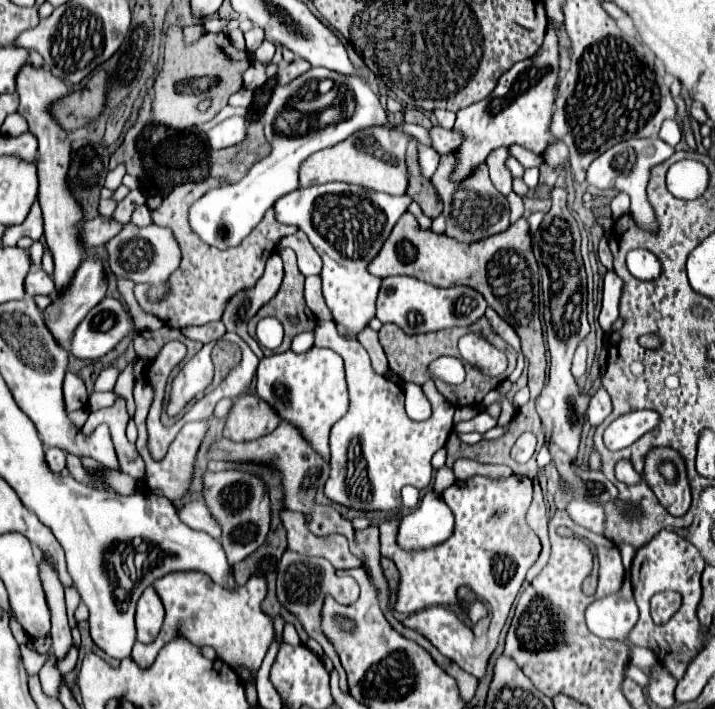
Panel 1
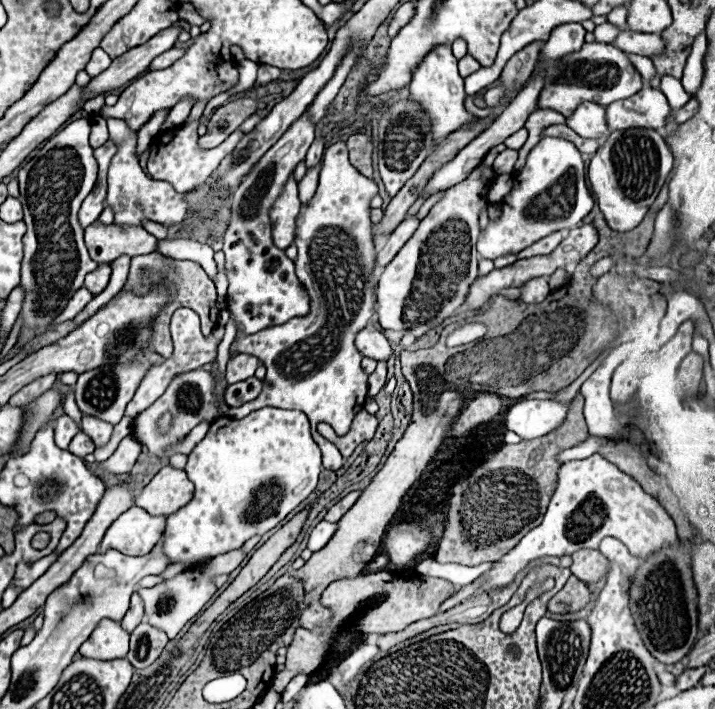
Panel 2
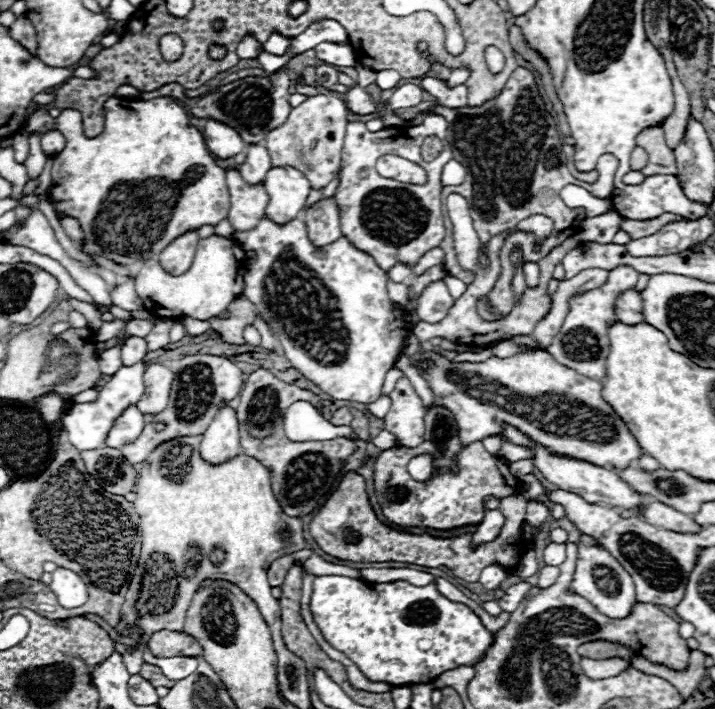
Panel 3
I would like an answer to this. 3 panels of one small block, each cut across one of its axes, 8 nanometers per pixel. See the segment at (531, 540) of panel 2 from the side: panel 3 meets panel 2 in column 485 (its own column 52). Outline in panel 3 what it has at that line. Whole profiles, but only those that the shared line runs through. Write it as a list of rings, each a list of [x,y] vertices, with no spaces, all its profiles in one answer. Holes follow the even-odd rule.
[[[56,568],[52,572],[50,588],[56,594],[60,606],[64,606],[64,608],[78,608],[78,606],[86,604],[86,600],[88,600],[88,590],[86,590],[82,578],[66,568]]]

